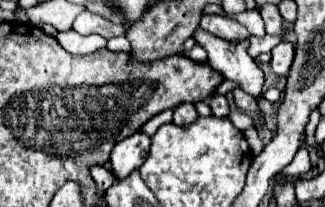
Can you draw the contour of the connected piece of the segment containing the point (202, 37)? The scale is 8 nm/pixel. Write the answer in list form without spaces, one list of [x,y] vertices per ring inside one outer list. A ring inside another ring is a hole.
[[[197,27],[193,39],[207,51],[209,55],[207,63],[217,73],[221,73],[229,81],[239,83],[241,89],[253,97],[259,97],[263,93],[263,71],[257,67],[255,59],[251,59],[247,53],[249,41],[231,45],[225,43],[223,39],[217,39],[209,31],[203,31],[201,27]]]

